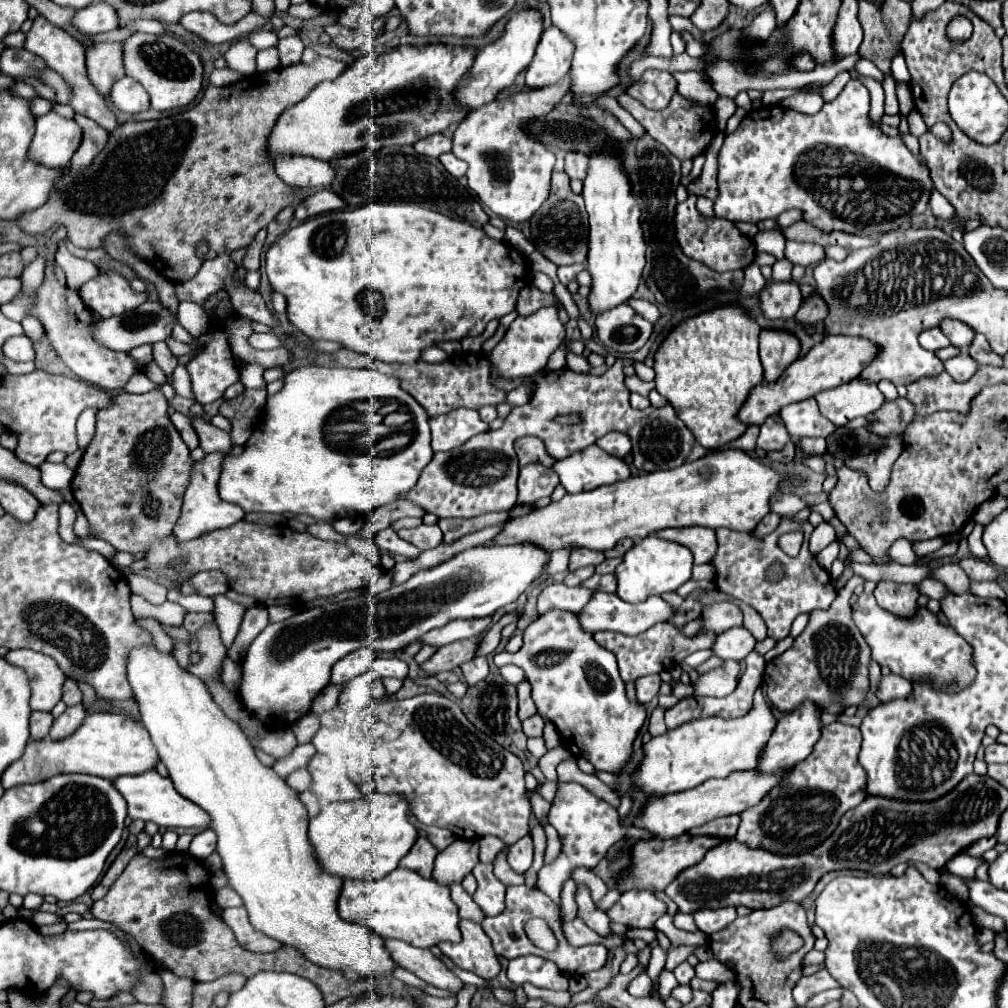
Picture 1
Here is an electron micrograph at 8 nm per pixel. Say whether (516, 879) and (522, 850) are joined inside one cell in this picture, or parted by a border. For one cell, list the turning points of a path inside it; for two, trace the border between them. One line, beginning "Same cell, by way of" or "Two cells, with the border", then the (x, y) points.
Two cells, with the border (511, 846), (509, 852), (507, 853), (507, 863), (509, 863), (511, 869), (513, 869), (515, 873), (523, 874)

